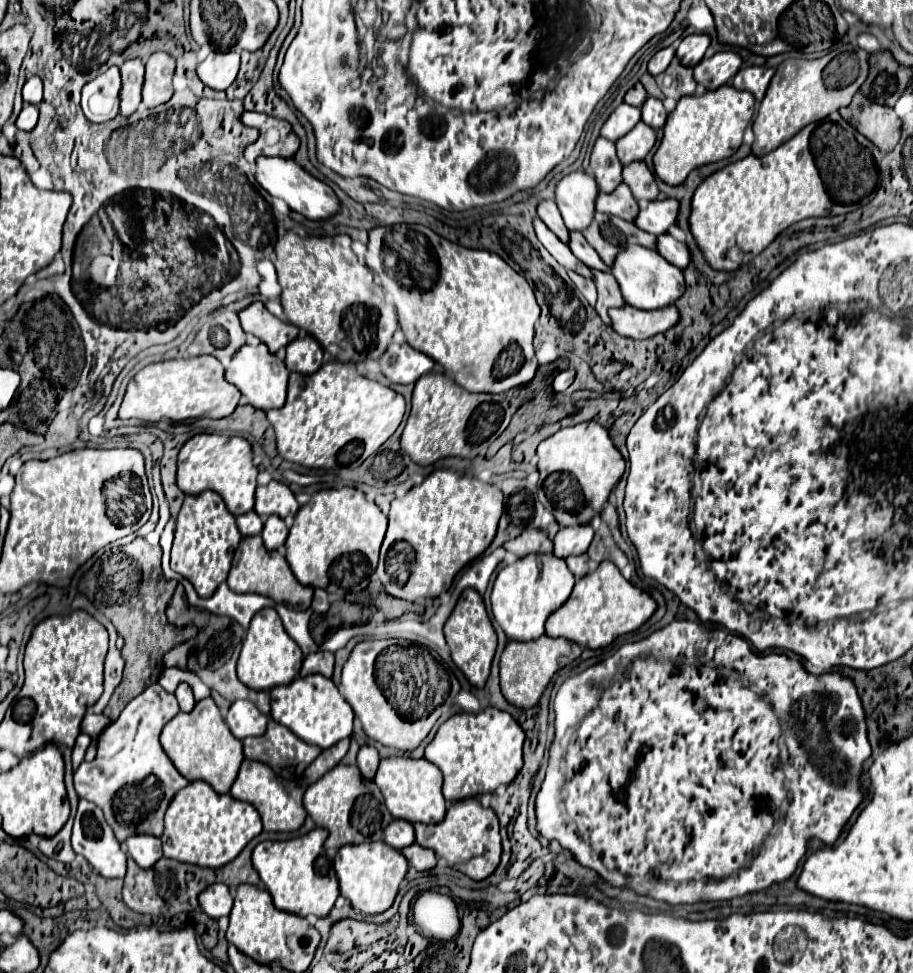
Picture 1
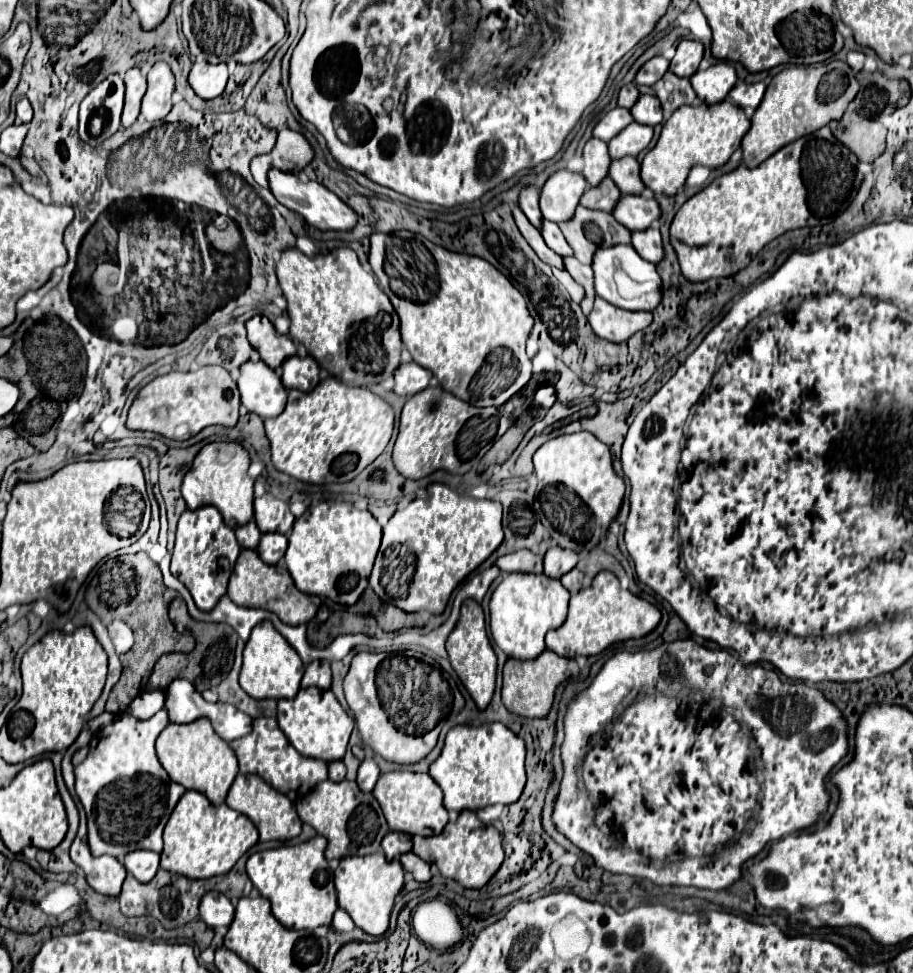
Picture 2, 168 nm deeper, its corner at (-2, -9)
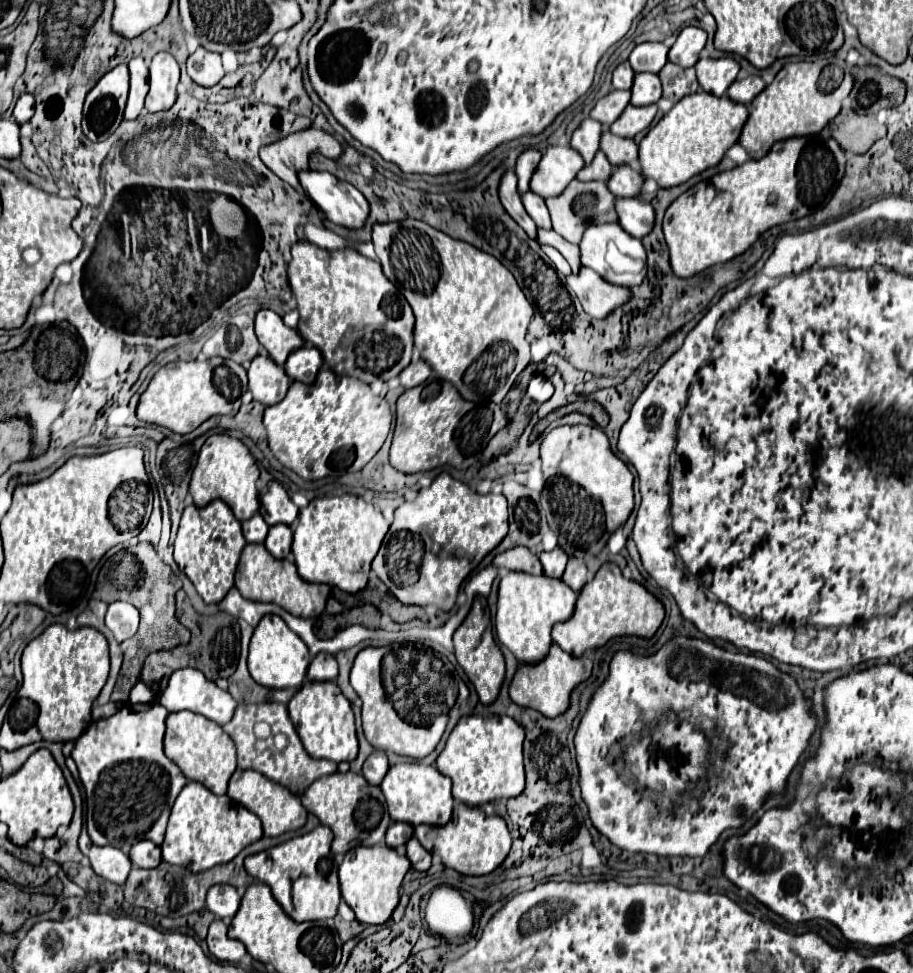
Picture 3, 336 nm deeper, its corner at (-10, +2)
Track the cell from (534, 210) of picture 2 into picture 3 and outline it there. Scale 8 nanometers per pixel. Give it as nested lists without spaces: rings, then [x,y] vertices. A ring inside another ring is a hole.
[[[527,150],[519,156],[517,160],[517,166],[515,166],[515,174],[519,178],[519,192],[521,194],[527,194],[529,188],[529,182],[531,182],[531,174],[535,172],[535,166],[539,164],[539,158],[541,158],[541,152],[539,150]]]

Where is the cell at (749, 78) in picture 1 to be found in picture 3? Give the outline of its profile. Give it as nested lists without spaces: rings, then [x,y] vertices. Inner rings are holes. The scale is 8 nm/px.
[[[749,76],[745,80],[735,80],[731,84],[731,88],[727,90],[729,98],[735,100],[735,102],[741,102],[741,104],[751,104],[751,100],[761,94],[765,88],[765,82],[759,78],[759,76]]]

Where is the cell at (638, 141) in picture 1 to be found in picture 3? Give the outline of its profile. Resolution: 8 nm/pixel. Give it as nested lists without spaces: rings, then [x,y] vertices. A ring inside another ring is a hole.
[[[627,106],[627,110],[617,118],[615,124],[611,124],[611,134],[623,136],[623,138],[635,138],[639,132],[647,130],[657,114],[657,106]]]

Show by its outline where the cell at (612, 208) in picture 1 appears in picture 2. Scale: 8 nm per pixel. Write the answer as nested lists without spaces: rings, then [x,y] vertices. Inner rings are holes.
[[[605,177],[597,187],[589,187],[581,195],[581,205],[587,209],[601,209],[601,211],[611,211],[611,205],[615,205],[619,197],[617,185],[611,181],[611,177]]]

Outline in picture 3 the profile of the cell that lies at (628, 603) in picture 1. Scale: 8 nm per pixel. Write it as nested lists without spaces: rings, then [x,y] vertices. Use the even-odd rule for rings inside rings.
[[[605,562],[595,578],[587,582],[587,586],[583,586],[583,590],[579,592],[573,616],[563,624],[553,626],[553,642],[559,644],[565,652],[581,656],[585,650],[599,648],[615,636],[651,638],[663,624],[663,618],[663,604],[653,594],[649,594],[643,584],[627,580],[617,564]]]

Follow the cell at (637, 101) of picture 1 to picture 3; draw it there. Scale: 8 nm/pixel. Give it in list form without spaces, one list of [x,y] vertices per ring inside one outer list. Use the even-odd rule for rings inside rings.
[[[623,62],[613,72],[613,88],[617,88],[617,90],[631,90],[633,78],[635,78],[635,72],[631,70],[631,64]]]

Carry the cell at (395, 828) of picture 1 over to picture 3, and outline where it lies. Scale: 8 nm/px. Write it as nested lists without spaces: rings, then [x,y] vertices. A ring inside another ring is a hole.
[[[393,822],[387,830],[387,846],[391,848],[399,848],[399,846],[405,846],[409,842],[409,838],[413,836],[413,826],[407,826],[407,822]]]

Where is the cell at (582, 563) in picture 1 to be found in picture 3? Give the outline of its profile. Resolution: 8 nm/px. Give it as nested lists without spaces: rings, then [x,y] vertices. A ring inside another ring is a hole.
[[[571,558],[567,564],[567,570],[563,574],[563,582],[567,586],[571,586],[575,592],[579,592],[587,582],[587,566],[583,562],[579,562],[577,558]]]

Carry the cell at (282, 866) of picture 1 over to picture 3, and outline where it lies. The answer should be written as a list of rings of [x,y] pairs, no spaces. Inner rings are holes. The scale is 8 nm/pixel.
[[[317,826],[313,832],[291,838],[279,846],[257,852],[245,858],[245,870],[273,890],[275,900],[295,920],[327,920],[337,914],[341,890],[335,870],[319,870],[319,860],[331,856],[333,832],[327,826]]]

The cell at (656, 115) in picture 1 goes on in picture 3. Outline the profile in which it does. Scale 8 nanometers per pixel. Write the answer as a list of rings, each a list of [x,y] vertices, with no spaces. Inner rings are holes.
[[[635,74],[633,90],[631,90],[631,102],[633,106],[647,106],[647,104],[657,104],[661,98],[661,82],[657,74]]]

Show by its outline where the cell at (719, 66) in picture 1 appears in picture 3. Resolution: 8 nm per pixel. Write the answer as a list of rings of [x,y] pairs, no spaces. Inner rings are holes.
[[[707,58],[695,64],[697,80],[701,88],[709,94],[723,96],[727,88],[735,82],[741,66],[735,58]]]

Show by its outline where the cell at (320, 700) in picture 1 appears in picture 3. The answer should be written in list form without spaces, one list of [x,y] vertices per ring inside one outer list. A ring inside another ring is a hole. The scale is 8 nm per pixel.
[[[305,682],[287,704],[289,718],[313,758],[327,758],[333,762],[351,762],[357,756],[357,736],[355,736],[355,714],[351,702],[343,696],[335,682]]]

